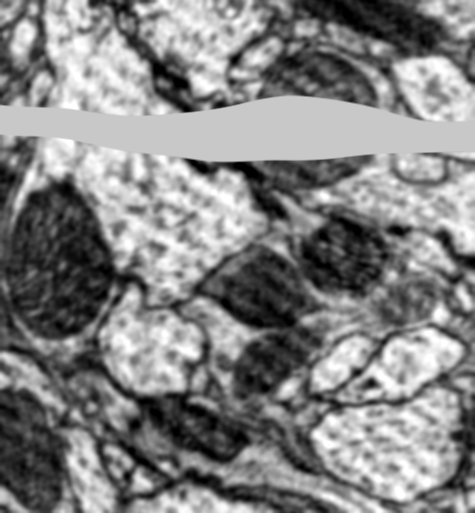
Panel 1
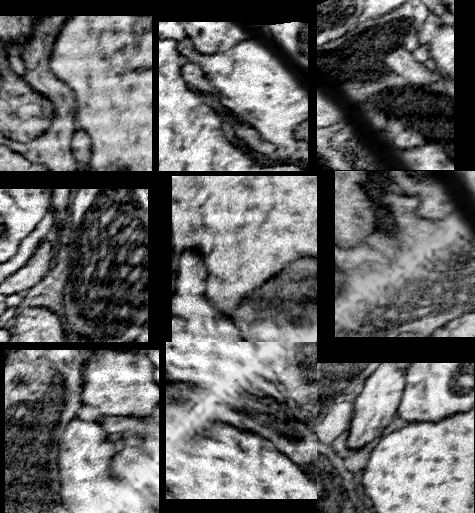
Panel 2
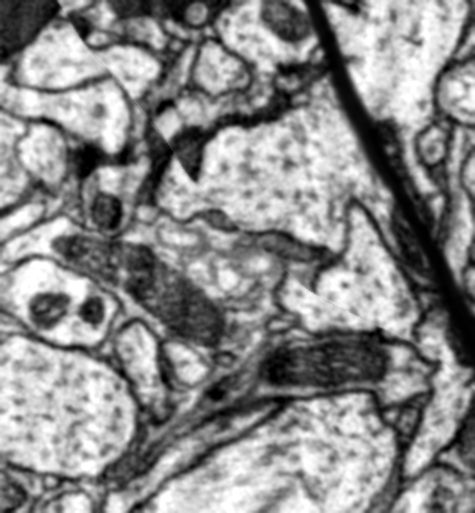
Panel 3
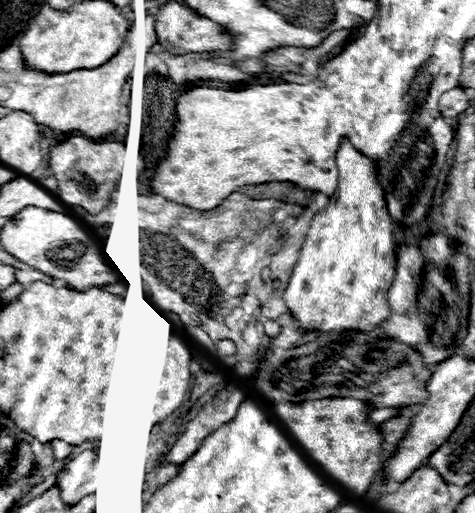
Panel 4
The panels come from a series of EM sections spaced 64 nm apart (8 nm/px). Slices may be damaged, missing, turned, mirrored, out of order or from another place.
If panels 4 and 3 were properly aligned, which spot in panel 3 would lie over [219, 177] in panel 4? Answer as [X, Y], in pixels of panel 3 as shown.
[191, 197]

